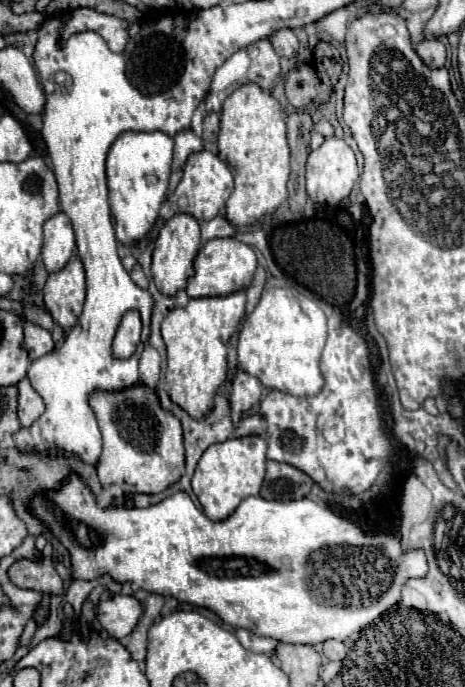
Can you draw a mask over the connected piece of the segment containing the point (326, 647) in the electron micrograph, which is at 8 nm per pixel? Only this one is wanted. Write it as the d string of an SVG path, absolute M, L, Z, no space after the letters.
M327 640L327 642L323 642L323 654L327 660L343 660L347 654L347 648L343 642Z

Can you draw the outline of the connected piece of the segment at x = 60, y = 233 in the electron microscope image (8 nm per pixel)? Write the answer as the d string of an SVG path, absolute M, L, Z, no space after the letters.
M63 212L51 216L43 226L43 250L41 258L49 272L61 270L75 254L75 236L69 218Z

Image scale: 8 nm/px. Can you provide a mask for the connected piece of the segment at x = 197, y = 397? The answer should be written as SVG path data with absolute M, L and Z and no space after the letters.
M245 290L227 296L191 298L187 306L173 308L161 324L167 346L167 392L193 418L201 418L213 402L215 392L225 382L227 342L245 310Z

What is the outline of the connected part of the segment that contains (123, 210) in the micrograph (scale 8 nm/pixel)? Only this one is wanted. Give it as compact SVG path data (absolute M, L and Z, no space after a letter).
M159 130L125 132L113 142L107 154L107 186L109 186L111 222L115 228L115 236L121 244L133 244L153 228L169 186L171 154L173 154L173 138Z

